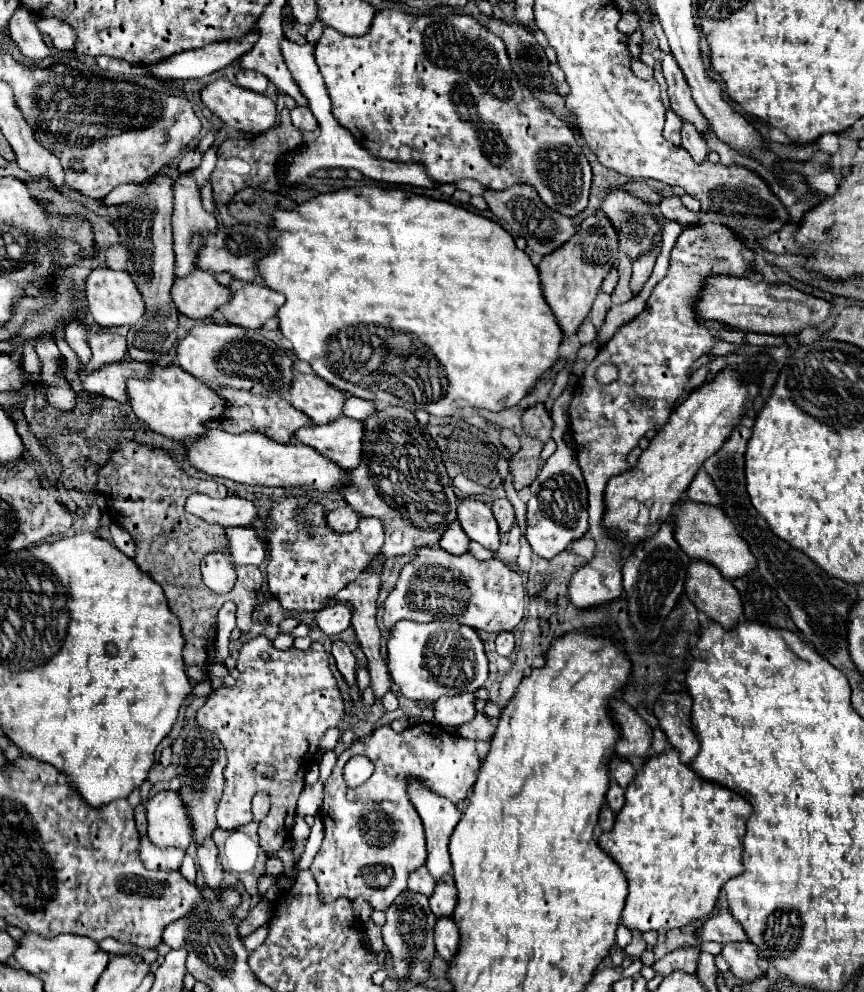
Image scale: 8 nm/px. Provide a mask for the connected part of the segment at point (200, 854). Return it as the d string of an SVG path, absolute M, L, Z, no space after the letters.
M207 838L201 844L201 848L197 848L197 858L199 858L199 868L203 870L203 876L205 876L205 884L215 890L221 890L225 886L223 870L217 860L217 848L211 838Z

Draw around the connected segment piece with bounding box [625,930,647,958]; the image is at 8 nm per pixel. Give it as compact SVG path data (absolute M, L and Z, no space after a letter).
M638 930L632 931L632 940L627 944L627 948L625 948L625 952L627 954L631 954L631 956L635 956L635 958L639 958L643 952L645 952L645 942L641 940L641 932Z

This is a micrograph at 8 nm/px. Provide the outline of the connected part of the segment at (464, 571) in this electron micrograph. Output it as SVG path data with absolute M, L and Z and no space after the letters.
M439 546L421 548L413 562L409 562L385 600L383 624L387 632L399 620L433 622L453 620L481 632L515 630L525 616L525 586L517 568L499 560L477 560L471 552L453 556Z

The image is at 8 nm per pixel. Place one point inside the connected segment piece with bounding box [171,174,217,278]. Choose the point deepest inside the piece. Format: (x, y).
(189, 218)

